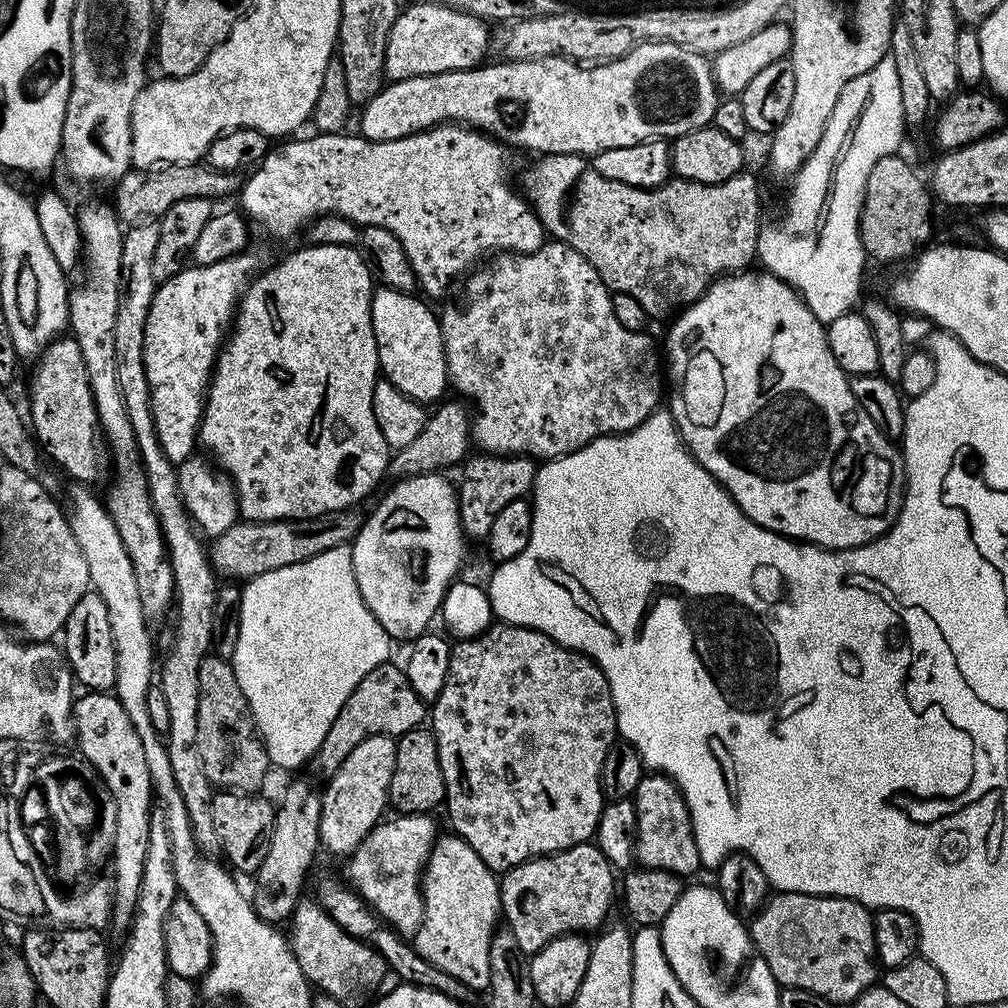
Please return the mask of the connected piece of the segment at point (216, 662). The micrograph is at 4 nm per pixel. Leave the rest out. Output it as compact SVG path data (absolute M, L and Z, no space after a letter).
M215 654L205 655L198 670L198 755L202 758L206 778L210 778L213 786L220 790L255 793L263 789L260 787L270 773L268 755L264 743L260 741L260 734L256 731L246 694L242 694L242 686L238 686L238 678L231 663L225 657Z

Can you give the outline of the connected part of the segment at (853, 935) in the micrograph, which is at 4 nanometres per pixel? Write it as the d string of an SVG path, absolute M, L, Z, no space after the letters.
M777 891L769 895L763 908L751 917L752 944L766 966L770 966L770 974L774 974L777 984L786 988L810 990L810 994L826 998L833 1006L848 1006L878 980L872 918L873 913L869 909L850 898Z

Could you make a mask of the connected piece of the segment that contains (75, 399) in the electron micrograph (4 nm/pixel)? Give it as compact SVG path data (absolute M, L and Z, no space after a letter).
M64 334L53 340L51 344L45 344L36 362L32 381L28 384L28 412L26 408L26 416L30 421L34 439L42 449L43 455L47 459L49 456L62 471L69 472L74 478L73 481L92 486L100 476L102 433L100 419L94 406L94 394L90 390L90 378L86 374L86 364L82 362L82 350L79 349L78 342L73 336Z

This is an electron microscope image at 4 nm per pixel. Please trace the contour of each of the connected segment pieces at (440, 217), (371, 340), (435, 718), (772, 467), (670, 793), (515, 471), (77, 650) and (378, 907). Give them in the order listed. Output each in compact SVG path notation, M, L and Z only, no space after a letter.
M451 123L437 124L435 128L427 128L424 132L416 132L412 136L398 138L397 140L367 140L359 134L346 136L347 134L343 131L336 133L321 132L313 135L306 137L305 140L289 139L284 142L289 142L289 144L284 144L281 148L273 147L264 155L263 160L251 169L250 175L252 177L249 175L245 179L244 187L238 193L238 201L240 200L241 204L239 207L242 209L243 215L253 225L264 224L265 230L272 236L282 236L288 232L296 232L300 227L301 231L305 225L315 220L317 216L341 216L357 226L367 226L369 224L382 226L386 230L390 230L390 234L394 234L394 238L398 238L398 242L402 242L402 246L406 250L406 256L410 258L410 264L416 274L419 291L425 297L442 295L451 286L452 280L458 279L457 281L459 281L465 274L471 273L474 266L481 263L479 260L483 256L488 258L493 254L502 252L536 252L546 242L546 233L542 222L536 216L536 211L517 189L517 193L512 189L512 180L508 177L508 156L504 153L506 151L505 145L497 137L488 135L487 132L481 132L463 124Z
M309 243L307 247L282 257L273 268L265 267L244 289L244 295L240 297L234 313L230 335L216 358L206 393L198 444L201 449L209 448L213 452L211 455L215 463L235 486L236 498L240 501L239 515L244 520L305 520L331 512L342 512L346 508L356 508L359 500L366 499L379 486L384 472L386 476L390 468L390 449L386 438L382 438L382 430L378 430L378 418L374 418L374 386L381 370L372 325L373 269L355 247L347 244Z
M503 622L493 623L480 636L460 638L452 644L446 686L442 686L442 694L438 694L431 705L430 727L436 735L438 762L442 766L444 779L444 799L446 809L448 808L448 820L452 823L451 831L467 842L474 854L478 854L478 858L486 862L490 871L503 874L522 862L534 860L538 856L553 856L555 852L561 852L575 844L589 843L595 837L598 818L606 803L604 790L600 786L602 766L606 762L606 754L617 743L618 733L610 682L606 682L606 674L602 674L602 670L590 656L583 656L572 648L564 648L554 642L554 638L533 628Z
M741 270L717 278L696 301L687 305L671 321L668 356L666 352L666 380L672 383L672 420L694 459L727 488L732 500L755 524L779 536L786 536L789 540L814 544L818 548L860 548L888 531L900 513L900 504L904 501L904 458L901 449L887 436L883 436L878 426L874 426L870 414L858 406L858 398L854 398L854 390L850 390L848 373L841 370L834 354L830 354L825 321L815 316L804 299L786 282L770 272L752 271Z
M649 771L638 782L630 797L636 811L636 859L641 868L675 872L681 878L689 878L701 871L698 842L694 838L692 819L684 801L684 795L669 776Z
M495 454L469 455L463 461L458 480L458 499L460 502L460 525L469 541L487 541L490 526L494 526L494 518L509 502L527 497L532 491L532 483L536 477L537 461L523 454L497 456Z
M89 590L85 596L78 598L74 610L70 610L70 618L66 618L62 629L62 651L77 685L85 684L85 689L94 692L108 692L116 687L116 663L114 662L114 638L110 634L110 613L106 610L106 602L94 590Z
M409 812L407 814L393 815L393 820L389 818L381 819L370 834L351 852L347 857L344 872L347 883L353 888L364 901L372 907L373 912L380 917L383 923L389 928L395 928L399 936L405 938L415 937L416 931L422 926L424 917L424 894L422 891L422 873L428 855L432 852L432 846L437 839L436 824L431 819L431 815L422 812Z

